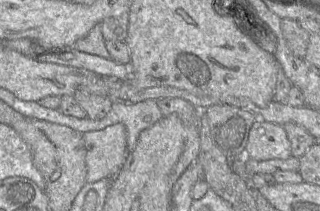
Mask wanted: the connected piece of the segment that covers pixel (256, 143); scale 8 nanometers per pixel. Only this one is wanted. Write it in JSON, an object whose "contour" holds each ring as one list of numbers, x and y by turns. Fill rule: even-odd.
{"contour":[[257,117,249,132,246,157,260,161,292,157,291,143,284,127]]}

